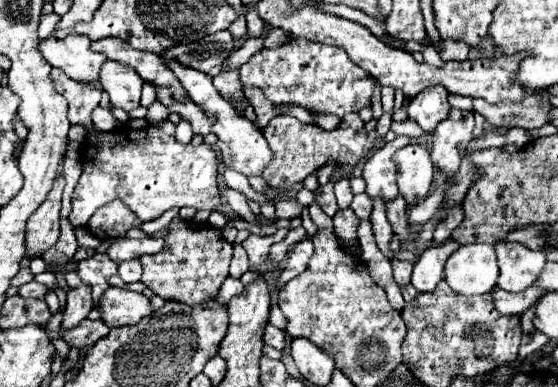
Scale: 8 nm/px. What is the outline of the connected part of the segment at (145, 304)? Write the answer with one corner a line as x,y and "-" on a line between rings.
110,287
102,295
98,309
102,311
104,323
108,323
110,327
136,325
140,319
152,313
152,305
146,295
118,287

